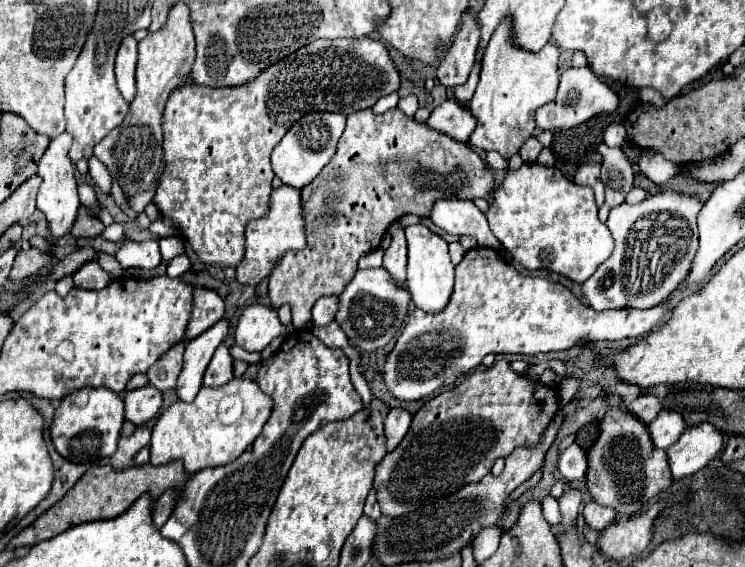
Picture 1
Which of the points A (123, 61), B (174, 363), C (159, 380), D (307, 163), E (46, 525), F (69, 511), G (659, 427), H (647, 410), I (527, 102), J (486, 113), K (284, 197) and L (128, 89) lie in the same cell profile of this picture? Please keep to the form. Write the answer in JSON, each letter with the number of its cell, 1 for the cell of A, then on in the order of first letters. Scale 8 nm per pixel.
{"A":1,"B":2,"C":2,"D":3,"E":4,"F":4,"G":5,"H":6,"I":7,"J":7,"K":8,"L":1}

